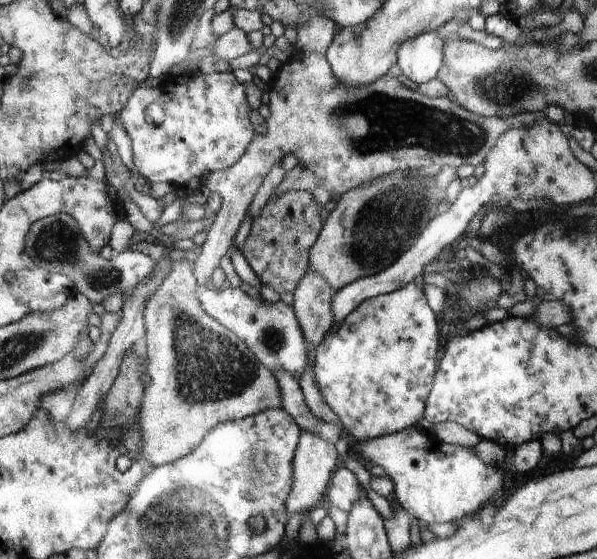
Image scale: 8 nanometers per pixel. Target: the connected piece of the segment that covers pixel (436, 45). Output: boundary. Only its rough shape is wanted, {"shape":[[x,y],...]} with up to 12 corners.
{"shape":[[437,29],[400,45],[401,73],[418,85],[443,67]]}

